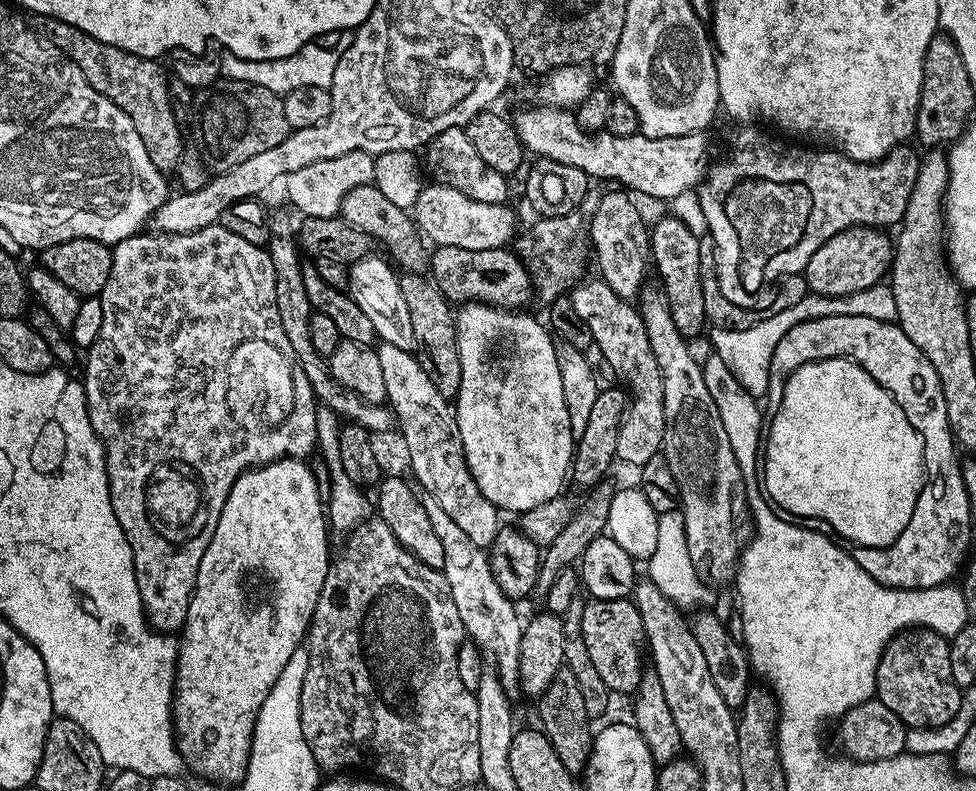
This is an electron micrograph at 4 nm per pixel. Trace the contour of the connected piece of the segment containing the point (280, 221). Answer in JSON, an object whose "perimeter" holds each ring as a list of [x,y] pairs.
{"perimeter":[[[286,212],[271,213],[269,217],[271,226],[271,238],[266,245],[268,257],[275,272],[275,305],[278,306],[278,324],[282,326],[283,339],[287,341],[291,355],[295,358],[297,367],[306,373],[310,381],[311,389],[314,390],[317,401],[326,408],[334,410],[337,416],[349,423],[363,426],[373,434],[386,431],[393,427],[394,416],[391,409],[384,404],[372,404],[366,402],[358,394],[354,394],[349,388],[344,388],[331,376],[327,359],[318,354],[310,339],[310,322],[313,318],[312,307],[306,295],[305,282],[302,279],[303,263],[298,236],[296,233],[296,220]]]}

